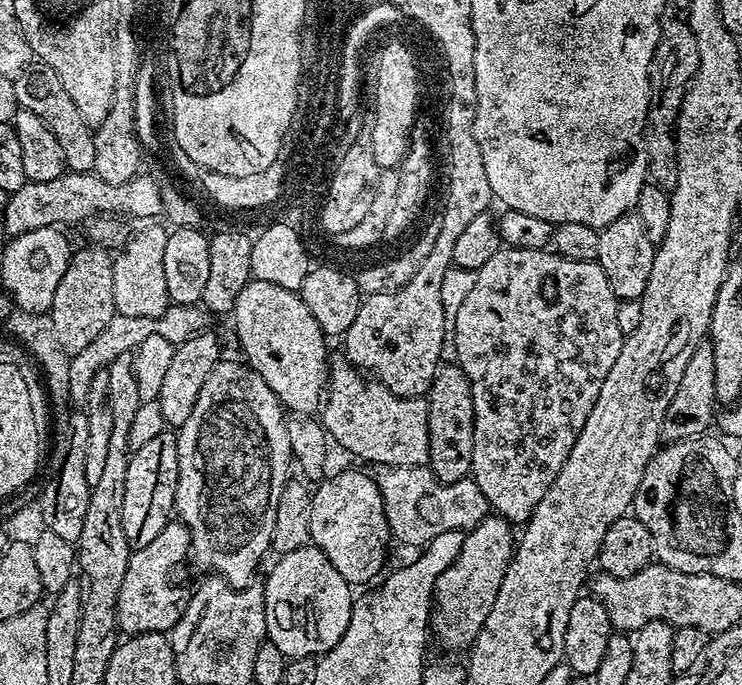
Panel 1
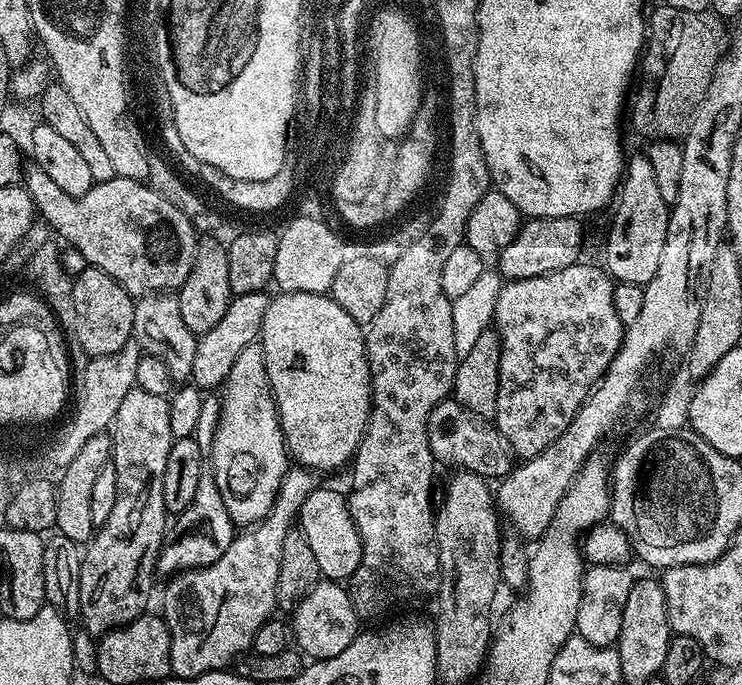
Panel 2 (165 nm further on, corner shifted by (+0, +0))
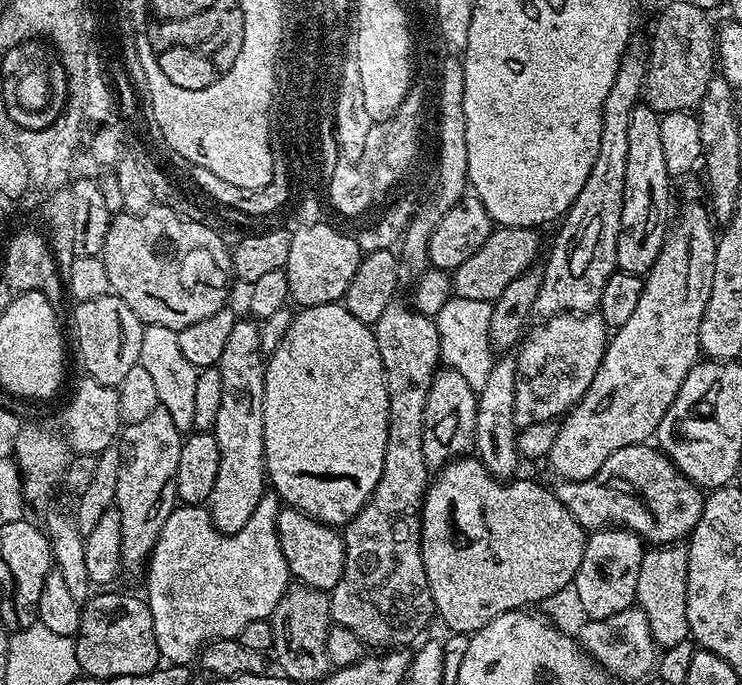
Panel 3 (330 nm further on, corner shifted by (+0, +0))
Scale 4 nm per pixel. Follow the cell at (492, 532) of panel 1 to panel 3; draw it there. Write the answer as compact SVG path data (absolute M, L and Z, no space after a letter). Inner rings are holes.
M688 204L681 210L680 221L671 225L654 266L644 276L642 299L634 314L626 321L626 326L611 333L594 382L590 382L584 397L563 417L558 438L554 438L554 446L550 446L546 463L557 472L560 480L590 478L602 470L610 454L618 454L618 450L626 446L643 444L655 437L656 427L662 422L666 410L670 410L670 402L674 402L682 382L686 382L686 374L690 374L702 356L700 327L702 314L706 314L706 302L710 302L710 282L714 282L717 239L717 229L705 205L703 208L700 204Z

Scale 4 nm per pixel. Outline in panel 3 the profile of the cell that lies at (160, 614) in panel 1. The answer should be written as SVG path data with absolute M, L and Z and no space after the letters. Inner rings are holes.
M237 318L234 331L222 350L218 365L222 374L222 402L211 433L218 442L220 461L218 479L207 502L212 525L226 535L234 534L250 522L258 502L266 494L264 466L264 366L265 353L260 350L260 324L255 319Z

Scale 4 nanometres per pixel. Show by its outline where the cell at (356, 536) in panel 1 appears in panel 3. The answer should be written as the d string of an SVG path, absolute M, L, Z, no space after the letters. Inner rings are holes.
M281 507L276 523L278 542L288 563L289 573L301 585L308 585L322 592L331 593L344 573L346 550L343 535L333 525L315 520L297 508Z

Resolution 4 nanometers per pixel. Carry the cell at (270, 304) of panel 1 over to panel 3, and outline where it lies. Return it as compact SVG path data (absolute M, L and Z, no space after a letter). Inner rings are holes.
M343 303L323 304L322 306L310 306L309 308L300 308L295 313L290 322L290 326L286 330L286 334L282 338L282 342L278 342L278 346L267 357L264 366L264 466L266 469L267 479L274 487L275 495L279 496L281 501L289 508L297 508L299 512L304 512L308 516L313 516L315 520L323 520L325 524L333 526L346 526L363 510L366 502L374 494L374 486L378 486L378 482L382 478L382 470L384 469L384 459L386 458L386 438L388 437L388 383L384 377L384 367L382 366L382 354L378 354L378 342L376 341L376 333L371 327L362 322L358 322L358 318L354 318L354 314L350 314L350 310L346 310Z

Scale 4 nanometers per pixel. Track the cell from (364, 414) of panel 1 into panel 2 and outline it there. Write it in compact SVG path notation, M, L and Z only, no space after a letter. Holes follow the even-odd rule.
M454 398L438 402L428 419L428 445L433 461L453 464L453 469L473 472L489 482L496 482L512 471L514 453L495 423L480 416L483 415L464 407Z

